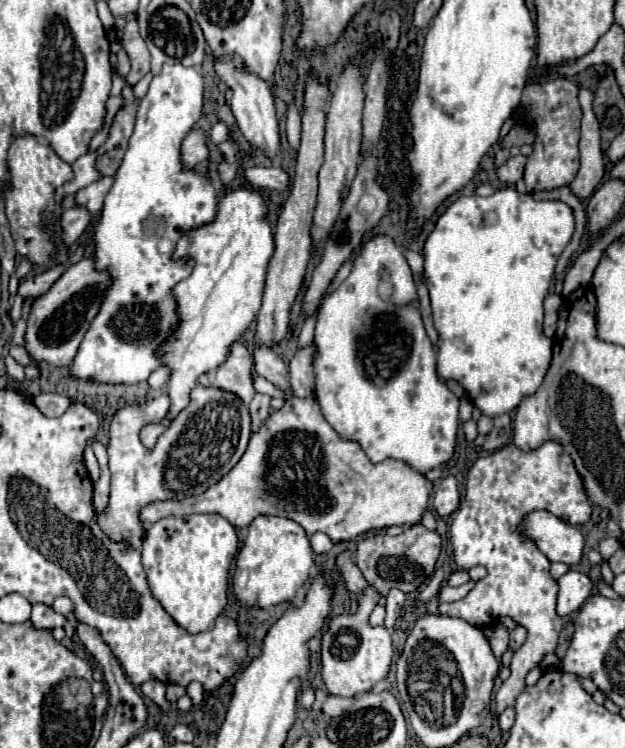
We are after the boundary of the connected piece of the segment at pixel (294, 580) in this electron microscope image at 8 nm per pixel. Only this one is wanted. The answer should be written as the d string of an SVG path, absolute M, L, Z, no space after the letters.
M258 516L238 552L236 568L232 574L232 590L238 604L246 608L270 608L288 602L296 596L298 588L310 578L314 566L314 552L308 536L300 524L276 516Z

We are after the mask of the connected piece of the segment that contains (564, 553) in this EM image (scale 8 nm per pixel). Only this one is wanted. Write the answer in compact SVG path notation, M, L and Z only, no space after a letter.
M534 510L524 522L524 532L536 542L550 562L576 566L582 560L584 536L576 526L558 520L550 512Z

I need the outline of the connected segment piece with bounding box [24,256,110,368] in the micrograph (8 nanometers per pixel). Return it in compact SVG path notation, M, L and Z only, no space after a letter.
M84 256L78 264L72 264L54 284L52 288L38 296L32 302L30 316L26 320L24 348L34 360L44 360L54 366L68 368L76 356L76 350L90 326L90 320L98 314L102 292L108 288L110 276L106 272L98 272L94 268L94 260Z

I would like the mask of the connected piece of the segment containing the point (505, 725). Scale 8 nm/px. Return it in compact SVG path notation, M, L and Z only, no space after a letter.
M506 708L506 710L504 710L500 716L498 716L500 730L502 730L502 732L508 732L508 730L512 728L514 720L516 720L516 712L514 712L514 708Z

